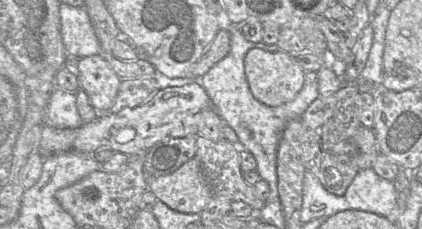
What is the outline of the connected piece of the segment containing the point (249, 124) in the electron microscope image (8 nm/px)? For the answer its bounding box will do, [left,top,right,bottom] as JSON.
[200,26,320,204]

